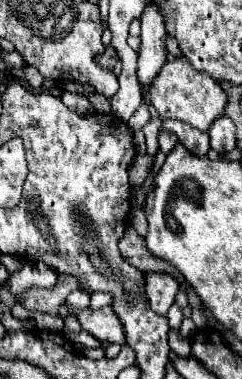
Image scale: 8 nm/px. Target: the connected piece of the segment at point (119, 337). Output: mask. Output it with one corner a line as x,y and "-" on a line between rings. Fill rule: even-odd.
62,304
58,308
58,316
60,318
76,316
80,326
102,342
112,342
112,344
124,344
126,342
124,340
124,328
110,306
100,308
100,310
92,310
92,308
76,308
70,304

